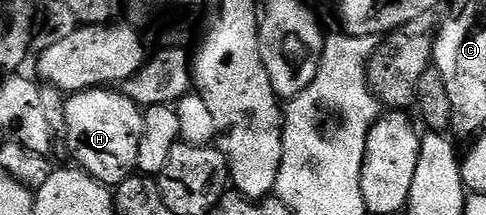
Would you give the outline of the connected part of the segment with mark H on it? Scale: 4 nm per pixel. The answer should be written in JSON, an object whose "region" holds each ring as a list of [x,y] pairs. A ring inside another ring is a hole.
{"region":[[[111,88],[80,90],[66,99],[62,125],[67,125],[67,146],[78,165],[108,188],[121,185],[137,170],[137,148],[141,144],[143,110],[132,98]]]}

